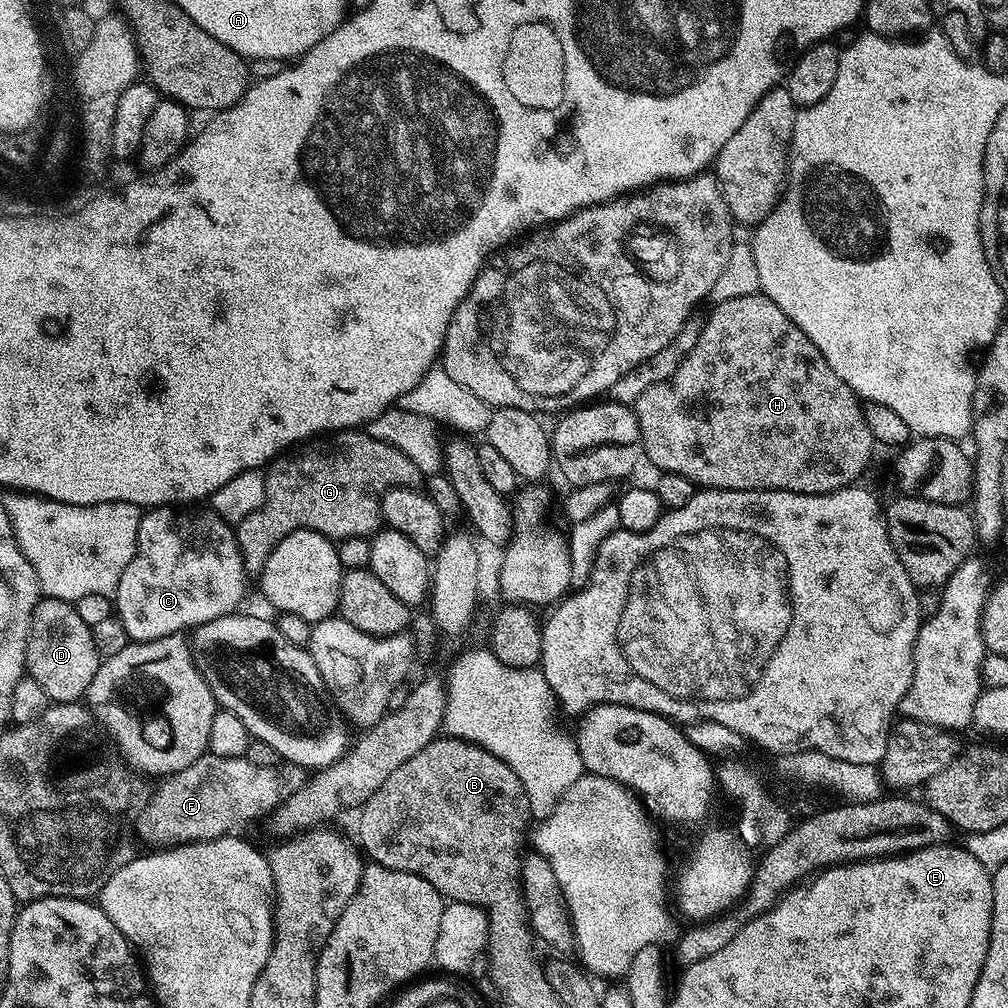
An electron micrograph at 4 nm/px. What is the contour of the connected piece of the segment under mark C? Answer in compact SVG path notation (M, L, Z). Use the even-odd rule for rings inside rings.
M161 506L158 508L149 508L141 515L136 553L134 554L134 558L130 558L130 562L122 570L122 578L118 582L114 597L114 615L117 620L122 622L129 641L139 642L141 640L157 640L158 638L175 636L183 633L185 631L183 628L195 630L201 624L217 620L223 616L233 615L239 609L236 607L244 600L244 579L246 579L246 573L244 571L244 563L242 562L242 554L238 550L238 542L236 541L233 525L227 524L215 510L205 508L204 506Z

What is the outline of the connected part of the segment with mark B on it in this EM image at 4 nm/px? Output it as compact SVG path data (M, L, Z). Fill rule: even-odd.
M447 734L431 740L410 762L402 762L402 766L378 786L358 814L358 844L371 863L418 874L441 894L447 893L452 884L452 900L479 904L485 910L492 904L496 904L496 908L516 904L520 892L520 862L526 848L524 835L530 825L528 795L522 782L518 782L518 774L480 745Z

